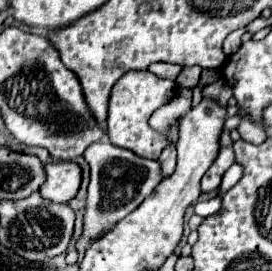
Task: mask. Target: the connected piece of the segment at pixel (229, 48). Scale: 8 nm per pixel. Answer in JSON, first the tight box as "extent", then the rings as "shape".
{"extent":[223,29,246,57],"shape":[[[237,29],[230,33],[230,35],[228,35],[228,37],[224,40],[223,52],[227,57],[234,54],[239,49],[242,33],[244,33],[244,31],[246,31],[246,29]]]}

